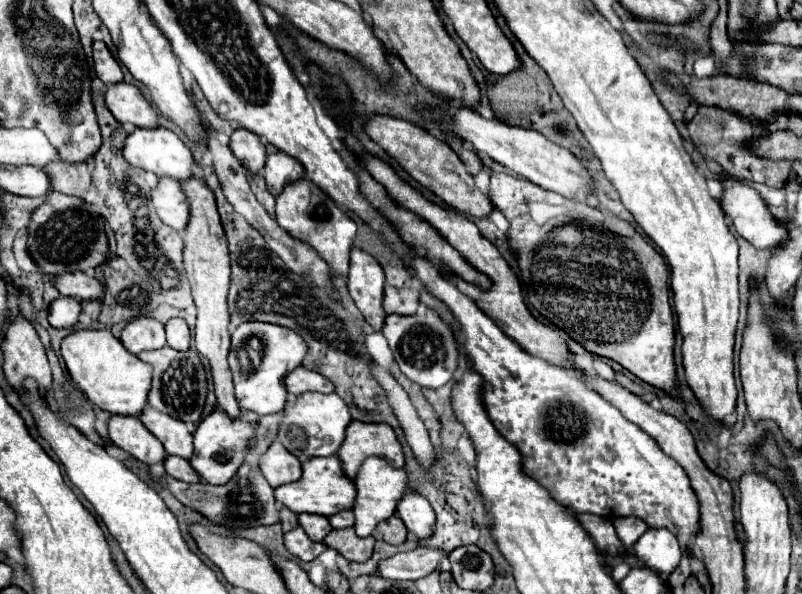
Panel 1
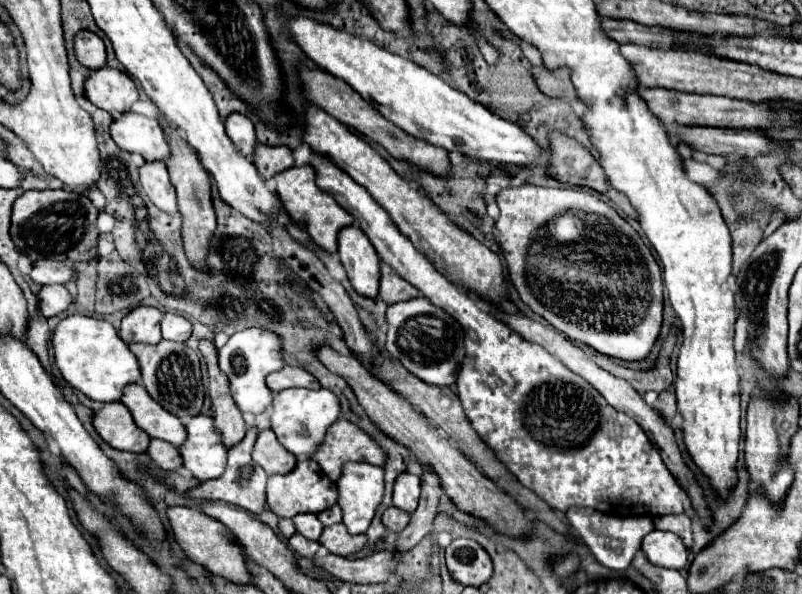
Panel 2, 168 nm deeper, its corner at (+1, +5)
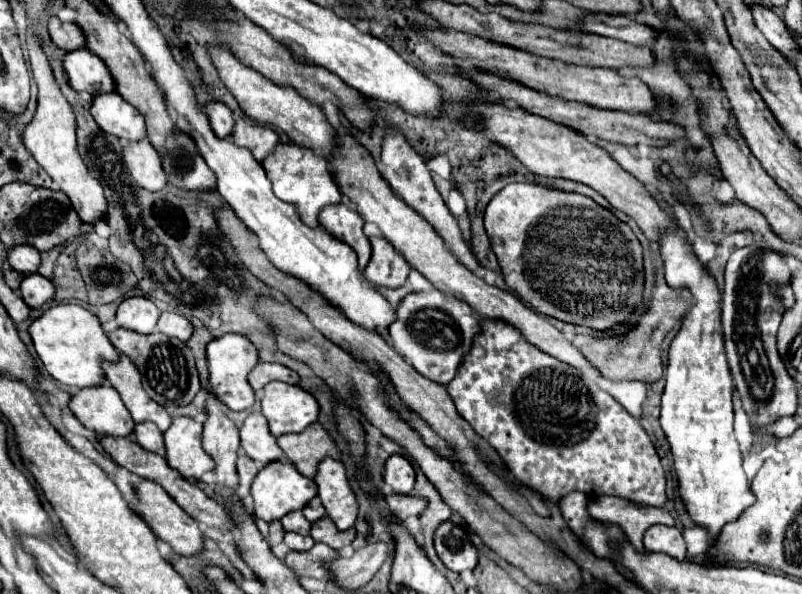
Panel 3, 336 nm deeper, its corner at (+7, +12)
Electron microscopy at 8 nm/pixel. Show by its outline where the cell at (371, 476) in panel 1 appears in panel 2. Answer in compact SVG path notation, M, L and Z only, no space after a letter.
M345 463L335 485L337 505L343 511L343 525L351 535L365 533L383 499L383 467Z

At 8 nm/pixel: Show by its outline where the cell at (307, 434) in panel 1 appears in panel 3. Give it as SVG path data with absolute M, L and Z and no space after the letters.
M269 382L263 388L261 406L273 436L301 432L319 418L317 398L301 386L285 382Z

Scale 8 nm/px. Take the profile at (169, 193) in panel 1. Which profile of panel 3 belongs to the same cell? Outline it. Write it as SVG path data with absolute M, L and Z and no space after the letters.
M149 140L131 142L123 150L123 160L133 176L133 180L151 192L163 190L167 186L167 176L161 166L161 158L157 150L149 144Z

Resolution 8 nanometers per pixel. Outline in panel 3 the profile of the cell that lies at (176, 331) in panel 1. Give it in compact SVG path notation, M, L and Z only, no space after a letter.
M161 312L159 322L157 322L157 330L159 330L161 334L179 338L179 340L183 340L183 342L193 334L191 322L189 322L185 316L175 314L175 312Z

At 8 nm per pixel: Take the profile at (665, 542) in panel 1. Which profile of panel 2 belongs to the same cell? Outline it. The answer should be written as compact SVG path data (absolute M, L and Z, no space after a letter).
M651 531L643 537L641 543L647 559L659 567L667 569L683 569L687 565L687 547L683 545L681 537L669 531Z

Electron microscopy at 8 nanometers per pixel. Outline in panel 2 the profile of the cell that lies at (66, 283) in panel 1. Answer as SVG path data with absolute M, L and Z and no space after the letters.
M41 259L33 263L33 269L29 277L39 283L39 285L51 285L51 283L65 283L75 277L73 269L69 269L61 261L51 261L51 259Z

